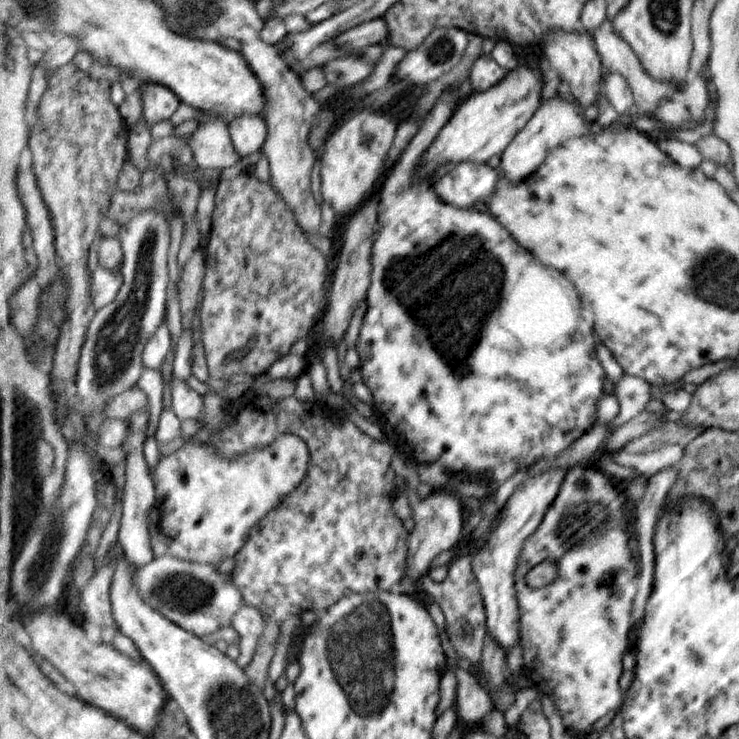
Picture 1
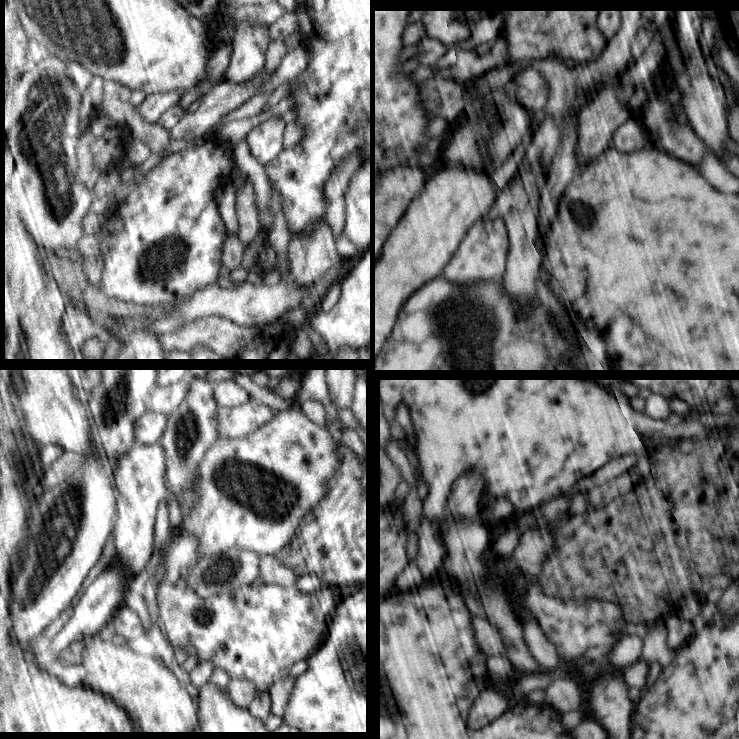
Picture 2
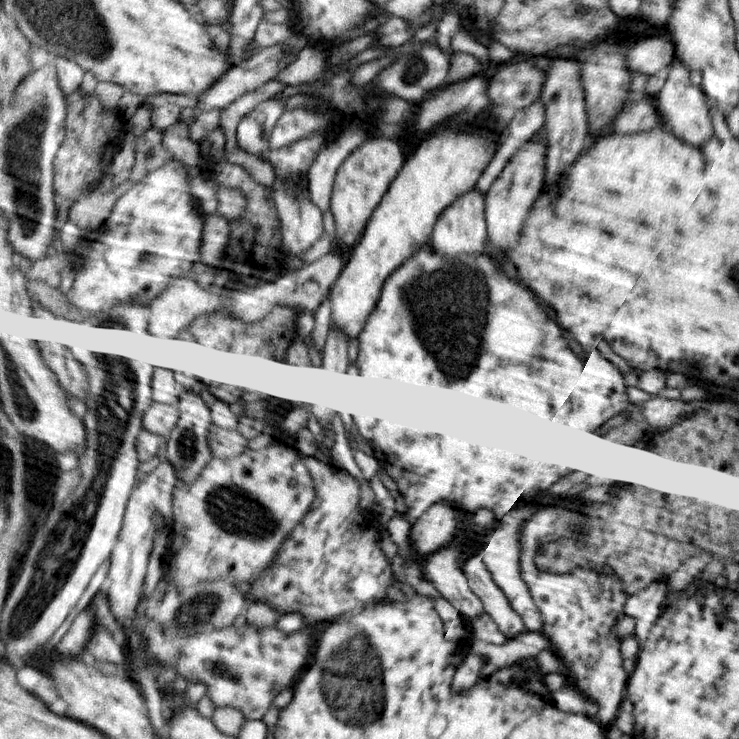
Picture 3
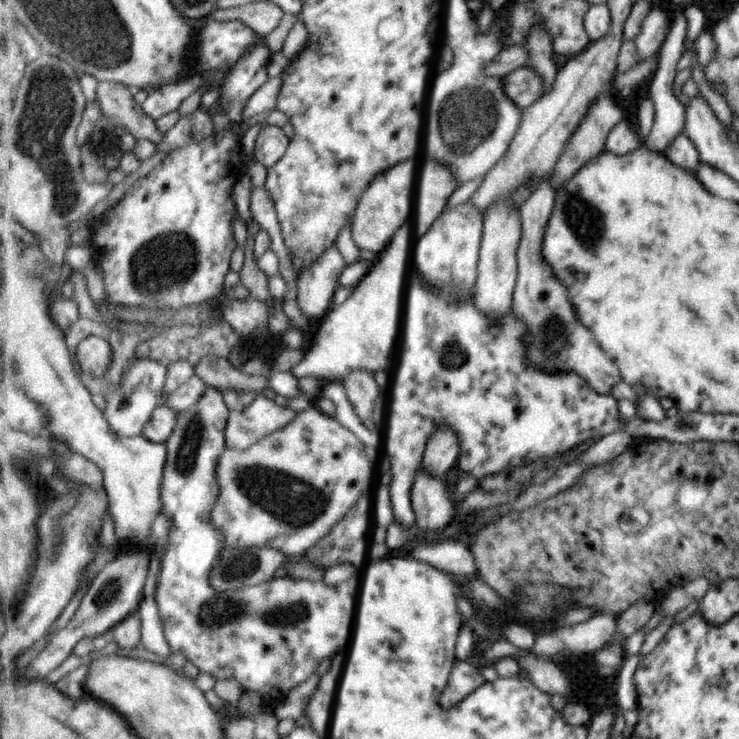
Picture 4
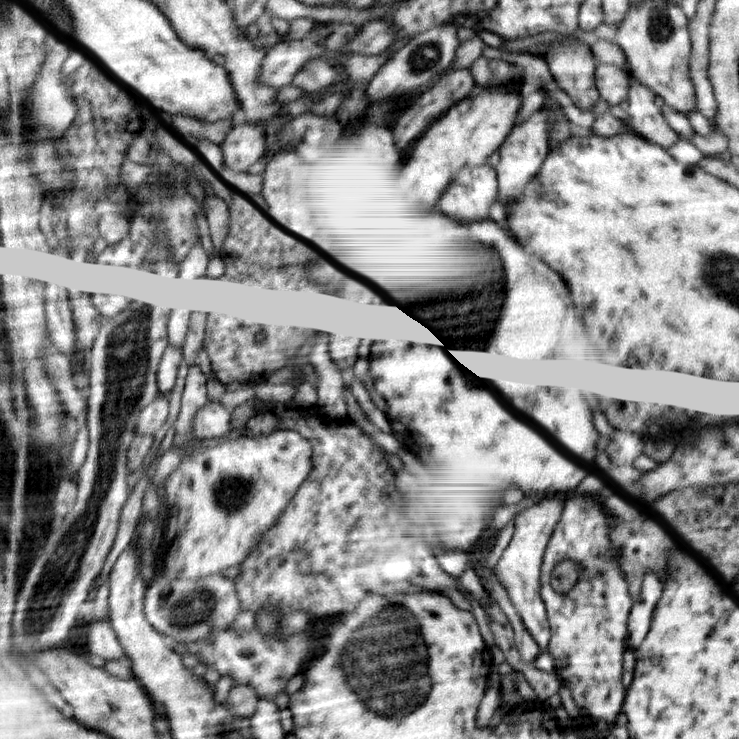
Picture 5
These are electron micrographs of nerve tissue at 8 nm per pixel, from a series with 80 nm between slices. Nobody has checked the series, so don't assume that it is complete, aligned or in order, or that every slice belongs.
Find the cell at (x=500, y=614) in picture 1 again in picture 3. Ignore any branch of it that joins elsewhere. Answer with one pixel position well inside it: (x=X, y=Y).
(x=501, y=550)

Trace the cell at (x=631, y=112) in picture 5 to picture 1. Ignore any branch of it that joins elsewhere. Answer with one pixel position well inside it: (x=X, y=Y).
(x=617, y=56)

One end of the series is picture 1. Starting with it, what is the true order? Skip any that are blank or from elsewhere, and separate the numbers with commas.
1, 5, 3, 2, 4

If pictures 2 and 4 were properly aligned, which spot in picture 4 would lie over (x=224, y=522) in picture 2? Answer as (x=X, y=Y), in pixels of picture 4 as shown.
(x=232, y=521)

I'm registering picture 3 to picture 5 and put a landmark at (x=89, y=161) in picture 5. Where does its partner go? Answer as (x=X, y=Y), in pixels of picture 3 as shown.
(x=66, y=188)

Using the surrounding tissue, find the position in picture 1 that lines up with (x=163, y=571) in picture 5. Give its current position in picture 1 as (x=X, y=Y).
(x=162, y=551)

